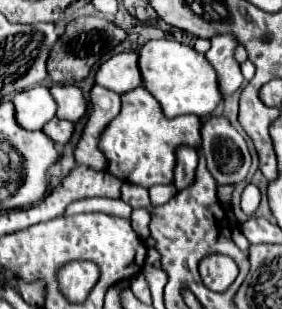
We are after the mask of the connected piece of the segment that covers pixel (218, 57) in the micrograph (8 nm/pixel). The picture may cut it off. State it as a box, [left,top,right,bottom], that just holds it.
[206,34,244,98]

